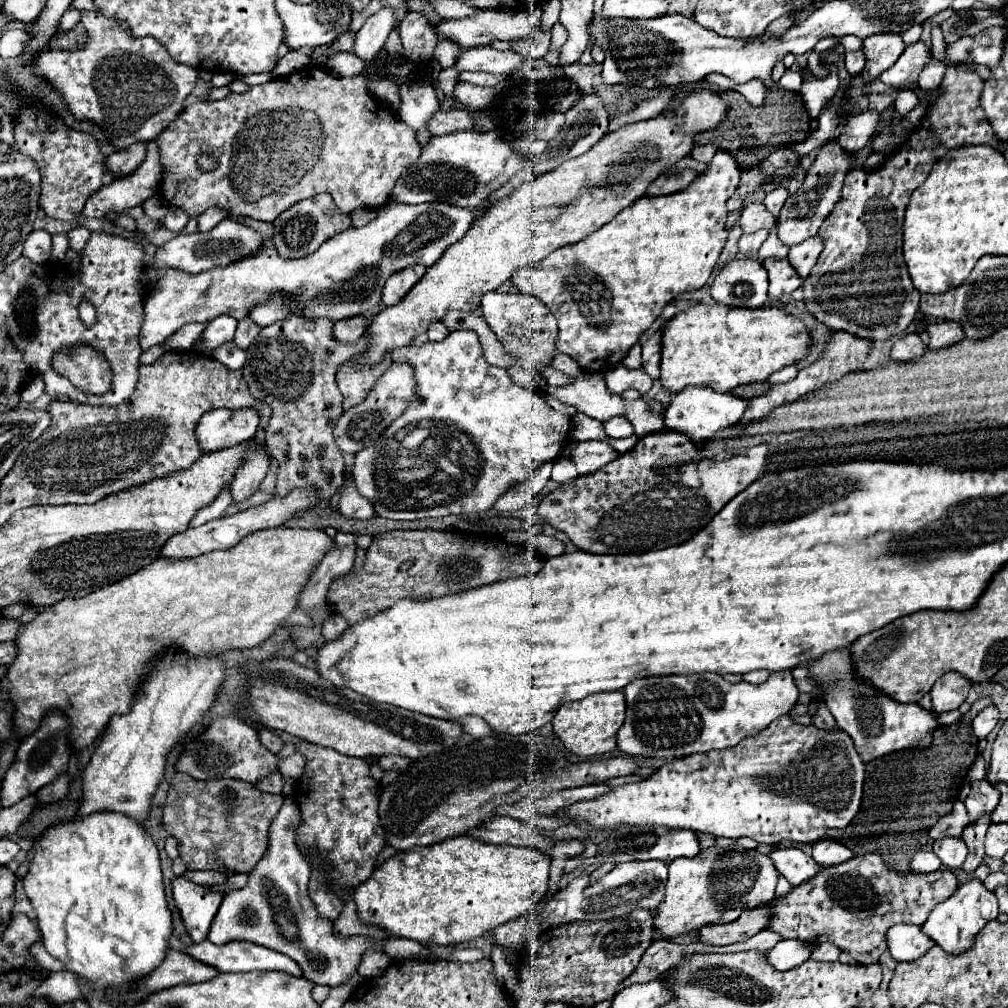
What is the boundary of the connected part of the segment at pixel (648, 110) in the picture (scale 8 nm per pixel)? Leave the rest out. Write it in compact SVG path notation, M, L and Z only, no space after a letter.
M669 90L656 98L651 98L642 102L638 108L633 110L630 114L620 115L611 120L608 125L608 131L612 132L626 124L658 116L667 108L669 101L676 96L676 94L676 91Z

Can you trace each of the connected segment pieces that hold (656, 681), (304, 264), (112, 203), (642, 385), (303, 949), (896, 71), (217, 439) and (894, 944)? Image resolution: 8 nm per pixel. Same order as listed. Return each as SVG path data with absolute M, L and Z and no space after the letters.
M792 671L770 673L762 685L728 683L718 673L670 675L636 679L624 689L626 721L618 731L618 749L624 755L678 759L692 753L726 749L756 735L774 719L788 715L798 701Z
M390 201L378 209L374 221L360 229L350 227L348 231L330 237L316 253L304 259L282 259L272 245L266 245L256 255L224 269L216 267L198 275L168 269L144 303L140 347L142 351L148 351L150 347L164 343L186 323L212 321L218 315L230 315L240 321L248 317L248 311L254 305L266 303L270 291L294 295L306 319L328 317L340 321L352 315L364 315L380 303L382 287L392 273L416 263L426 267L434 265L452 243L464 237L472 217L472 211L448 203L404 205Z
M148 145L146 159L142 165L128 177L116 179L116 183L110 183L110 187L102 187L98 195L90 195L84 215L86 217L104 217L108 213L122 213L124 209L142 205L148 197L154 197L158 193L158 183L162 177L162 167L158 161L158 145Z
M620 365L620 367L606 373L606 383L608 383L610 392L617 395L621 395L628 387L634 387L641 395L645 395L652 387L653 380L651 377L646 377L642 369L630 371Z
M284 799L278 815L270 823L268 851L252 869L246 887L228 891L214 923L210 925L208 941L228 943L230 939L244 939L256 945L274 949L294 959L304 979L314 985L338 987L352 979L358 959L372 945L366 937L338 939L332 933L332 921L318 917L318 911L308 897L310 865L296 847L296 829L300 823L300 807L294 799Z
M916 41L910 45L900 59L882 71L882 77L878 77L882 83L890 87L912 87L918 81L918 73L932 61L934 57L928 55L928 49L924 47L922 41Z
M254 407L242 409L210 409L202 415L196 435L204 451L220 451L246 441L252 441L260 423L260 413Z
M900 923L888 931L888 949L896 961L916 961L934 947L928 935L922 935L922 927Z

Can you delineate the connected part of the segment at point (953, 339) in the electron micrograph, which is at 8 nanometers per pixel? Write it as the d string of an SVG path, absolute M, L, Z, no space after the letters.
M954 321L928 325L928 333L930 333L928 349L944 349L944 347L950 347L950 345L964 339L962 327L958 323L954 323Z

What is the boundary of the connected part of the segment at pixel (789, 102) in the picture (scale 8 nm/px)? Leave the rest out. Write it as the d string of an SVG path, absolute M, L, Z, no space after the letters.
M770 89L760 107L750 105L736 91L728 91L728 93L722 93L722 95L726 97L726 101L732 107L730 113L728 113L728 119L718 127L718 131L700 133L696 137L696 143L698 145L714 143L718 149L730 151L736 161L750 161L750 165L746 169L742 167L742 171L758 167L772 151L784 147L790 141L804 141L808 137L808 133L810 133L810 117L808 117L808 111L804 107L804 101L802 101L800 93L782 91L782 89Z

